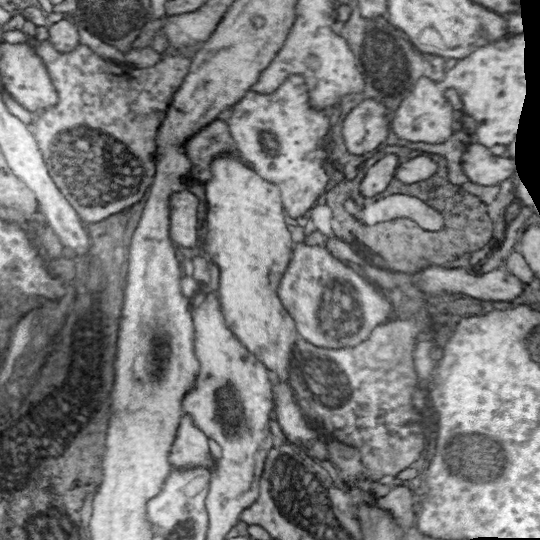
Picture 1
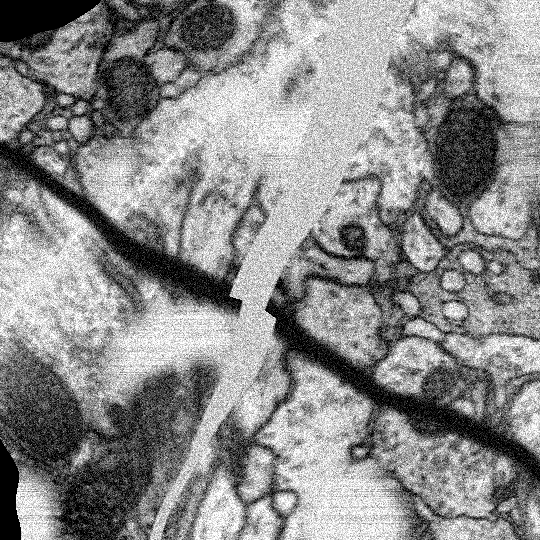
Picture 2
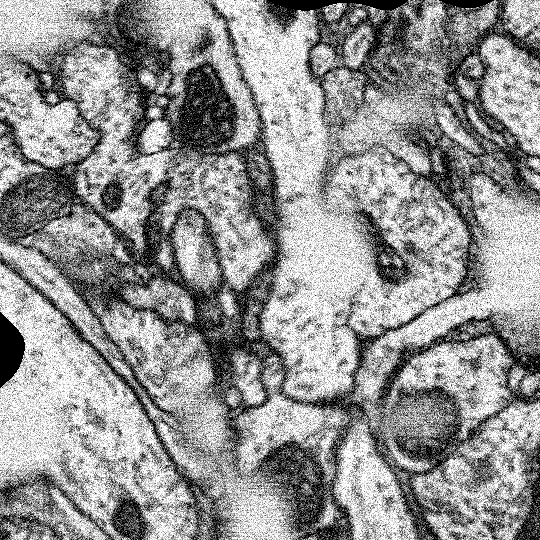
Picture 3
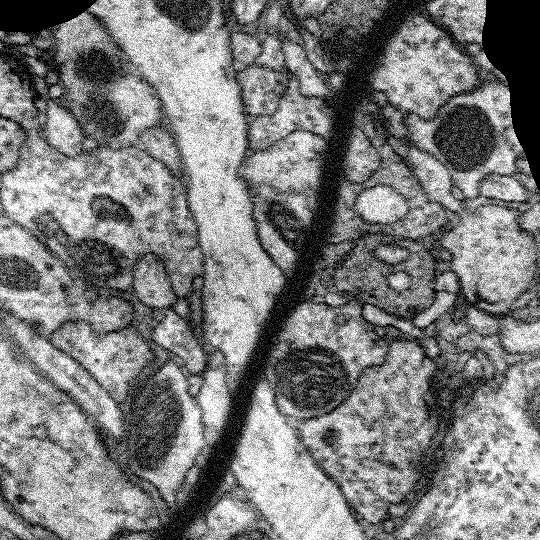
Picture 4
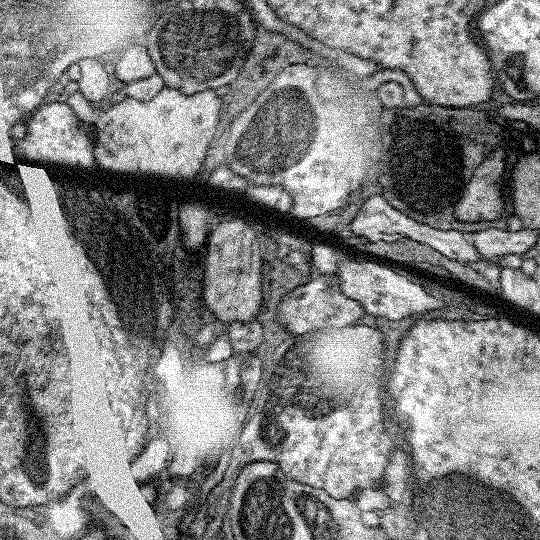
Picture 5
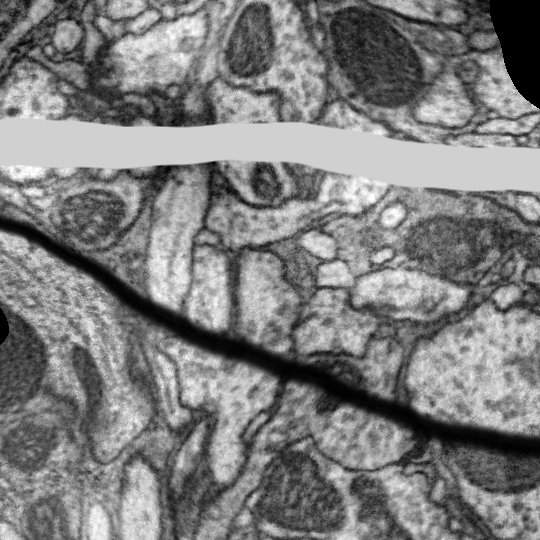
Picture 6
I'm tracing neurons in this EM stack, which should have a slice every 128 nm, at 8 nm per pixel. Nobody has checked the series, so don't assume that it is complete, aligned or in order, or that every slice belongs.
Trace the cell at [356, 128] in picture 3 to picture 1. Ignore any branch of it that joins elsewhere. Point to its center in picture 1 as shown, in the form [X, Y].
[312, 49]

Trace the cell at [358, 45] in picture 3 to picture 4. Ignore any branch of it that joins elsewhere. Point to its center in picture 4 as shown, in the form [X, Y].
[272, 56]

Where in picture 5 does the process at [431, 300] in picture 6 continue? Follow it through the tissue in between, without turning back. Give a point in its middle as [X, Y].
[384, 293]

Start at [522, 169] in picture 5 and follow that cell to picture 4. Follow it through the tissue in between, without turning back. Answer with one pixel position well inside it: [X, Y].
[474, 124]

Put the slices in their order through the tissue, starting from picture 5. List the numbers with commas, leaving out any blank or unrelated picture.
5, 6, 2, 1, 4, 3

